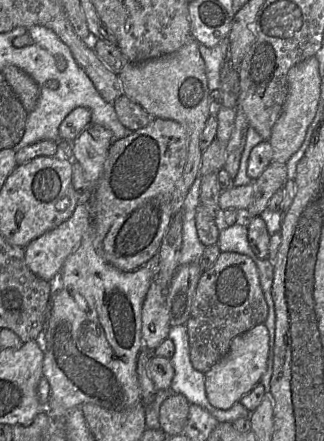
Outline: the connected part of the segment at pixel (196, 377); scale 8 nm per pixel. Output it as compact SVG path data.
M186 325L170 326L168 338L174 342L175 351L170 358L174 377L170 389L172 393L184 395L190 404L200 405L209 400L205 390L205 374L196 370L190 359L190 347Z

